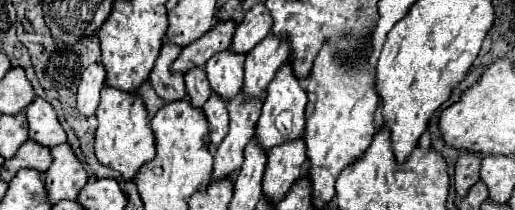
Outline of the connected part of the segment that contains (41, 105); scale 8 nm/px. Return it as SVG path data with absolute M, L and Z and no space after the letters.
M36 98L26 108L26 116L28 116L30 140L34 140L46 148L54 148L66 140L66 132L60 126L56 110L52 108L52 104L48 100Z

